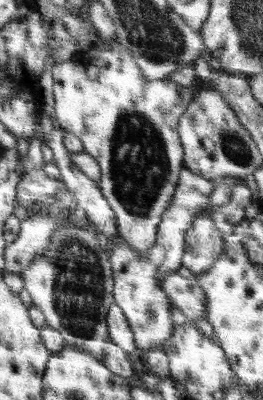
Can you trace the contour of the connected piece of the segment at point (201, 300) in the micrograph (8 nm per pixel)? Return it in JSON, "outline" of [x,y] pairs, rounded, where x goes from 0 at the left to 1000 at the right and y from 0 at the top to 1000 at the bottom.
{"outline":[[[677,683],[643,685],[612,705],[612,720],[646,748],[650,760],[700,780],[719,803],[776,795],[787,748],[738,693],[707,698],[681,690]]]}

